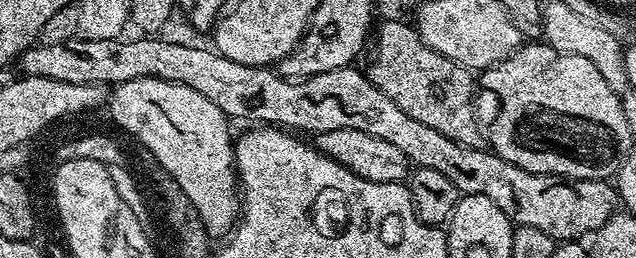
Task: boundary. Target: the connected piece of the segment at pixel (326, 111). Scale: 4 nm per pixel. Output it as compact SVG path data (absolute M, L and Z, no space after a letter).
M76 37L59 45L34 45L20 55L19 64L25 75L71 81L71 85L116 85L136 79L175 81L195 89L195 93L203 93L211 105L219 105L229 120L242 119L249 123L245 125L268 125L293 133L310 131L313 137L331 133L333 129L363 129L363 133L383 137L383 141L403 149L414 168L436 169L449 178L462 195L491 197L517 227L543 229L543 233L558 241L592 236L618 210L619 196L612 182L603 179L570 182L559 175L531 173L519 169L519 165L511 165L511 161L503 161L492 149L457 143L403 113L357 65L294 81L269 67L239 65L239 61L231 61L208 46L168 43L161 39L165 37L127 38L85 40Z

